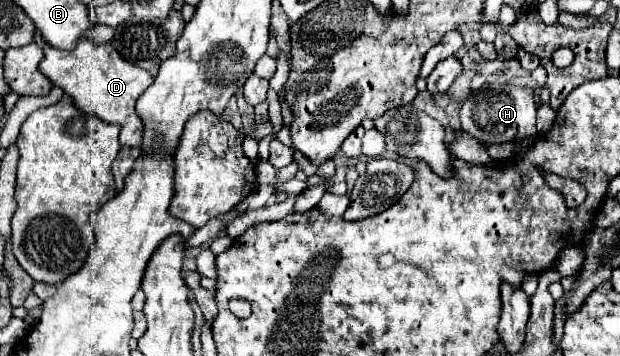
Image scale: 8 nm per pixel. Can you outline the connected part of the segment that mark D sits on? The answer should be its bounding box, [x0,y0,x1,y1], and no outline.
[34,32,154,148]

